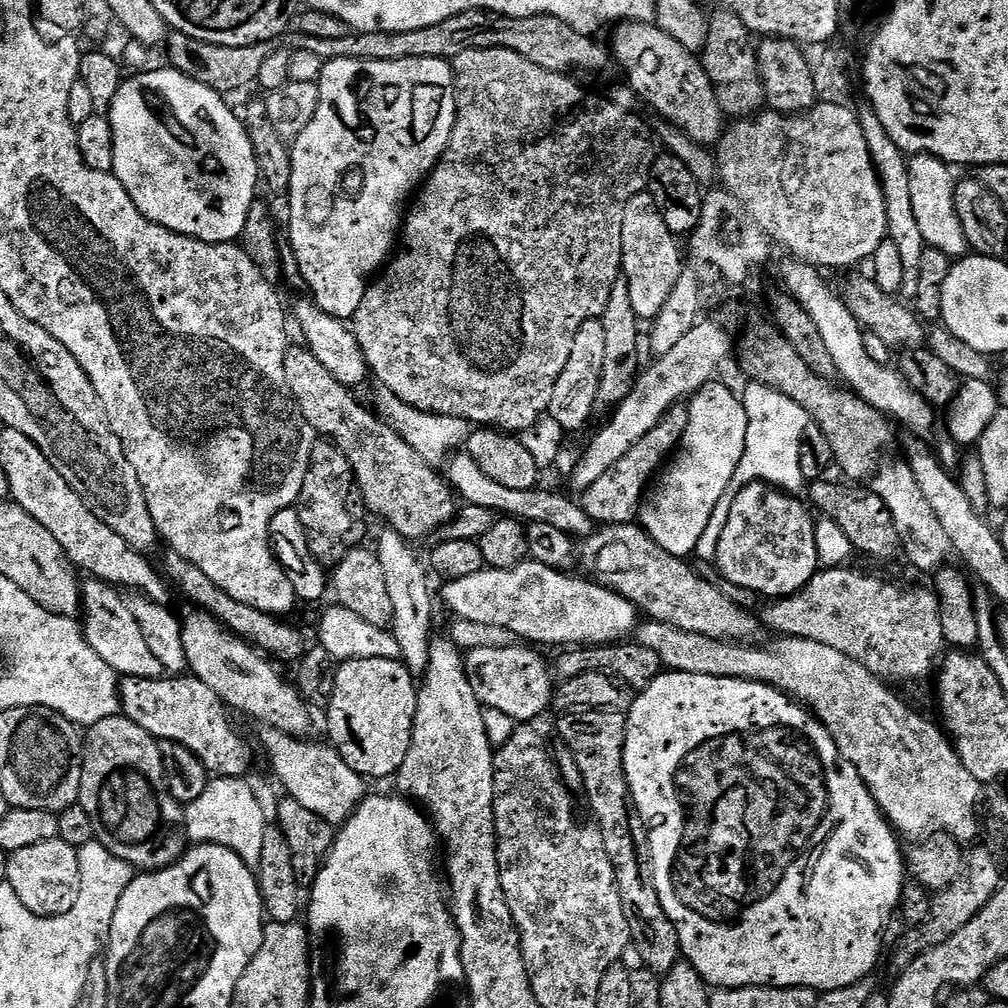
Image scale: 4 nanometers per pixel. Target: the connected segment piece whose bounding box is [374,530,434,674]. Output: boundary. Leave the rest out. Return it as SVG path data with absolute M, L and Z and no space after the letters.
M384 530L384 533L377 538L376 544L374 543L376 557L382 562L382 575L386 578L386 591L390 593L390 603L394 606L394 618L390 630L394 634L394 638L398 638L400 660L413 674L423 674L428 669L428 655L434 639L434 631L432 632L432 592L428 589L429 573L426 571L425 565L424 568L420 565L420 560L412 548L415 547L409 541L402 539L397 532L391 530Z

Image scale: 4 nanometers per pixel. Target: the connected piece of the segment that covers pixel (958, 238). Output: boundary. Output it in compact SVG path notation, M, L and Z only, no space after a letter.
M916 154L908 160L909 178L910 178L910 197L911 205L914 206L915 221L922 230L922 238L925 239L927 247L934 250L942 250L950 258L959 258L969 251L968 239L962 228L962 222L958 218L956 209L956 185L957 177L952 177L953 169L937 156L926 156Z

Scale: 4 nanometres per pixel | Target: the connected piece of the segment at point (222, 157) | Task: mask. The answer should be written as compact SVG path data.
M163 66L156 68L153 72L140 72L137 76L129 75L125 79L124 85L118 90L118 98L114 98L110 119L114 130L114 166L112 172L122 182L122 186L130 194L134 206L147 220L152 220L156 224L161 224L163 228L168 228L171 232L177 232L183 236L193 236L195 240L205 240L208 244L227 244L240 240L242 230L246 226L246 214L250 214L250 206L258 198L256 184L261 183L260 171L256 165L256 155L254 146L248 137L248 129L244 126L244 121L239 115L232 113L232 108L227 104L225 97L219 92L210 90L210 86L202 86L202 82L194 82L186 74L182 74L177 68Z

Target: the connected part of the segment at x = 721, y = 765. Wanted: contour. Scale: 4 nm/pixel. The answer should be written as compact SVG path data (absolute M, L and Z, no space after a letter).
M671 670L661 671L650 686L639 689L635 693L632 707L627 709L626 734L624 735L624 769L626 770L626 782L630 786L632 801L636 803L636 813L642 818L644 830L648 833L648 853L652 859L652 877L654 886L658 890L658 902L662 902L662 910L666 910L666 918L674 922L674 930L678 930L680 939L680 951L683 959L702 974L702 978L713 989L717 988L814 988L817 993L829 992L850 986L859 980L869 979L873 975L876 963L880 960L880 947L884 944L884 927L888 924L888 919L900 906L900 895L906 883L906 856L900 852L900 844L897 833L891 824L888 823L887 816L880 810L880 805L870 794L870 790L862 782L858 770L850 763L846 757L840 753L834 738L826 730L826 726L821 724L807 708L798 700L784 692L779 692L774 686L763 684L762 682L750 682L749 680L739 680L738 678L718 678L717 676L707 676L706 674L686 674L685 672L674 672Z

